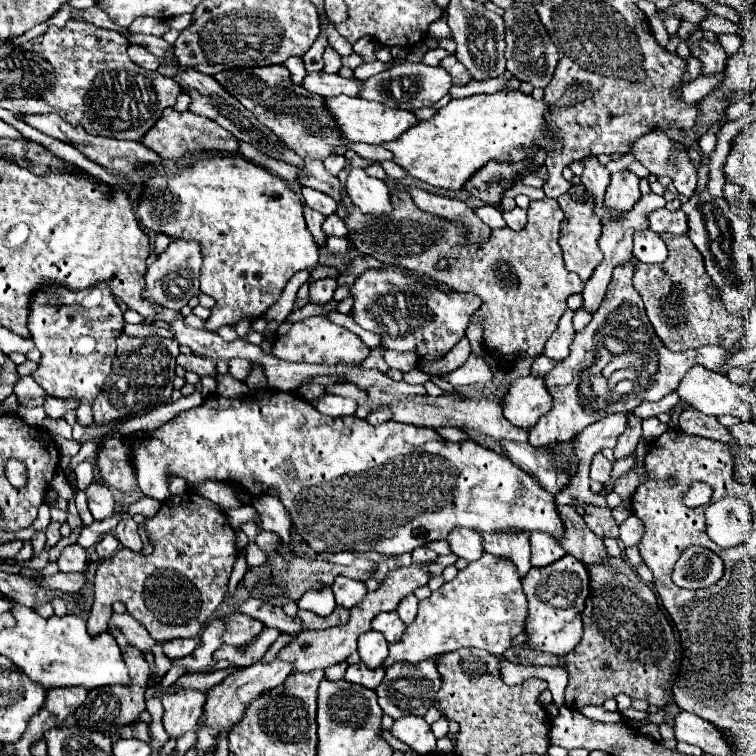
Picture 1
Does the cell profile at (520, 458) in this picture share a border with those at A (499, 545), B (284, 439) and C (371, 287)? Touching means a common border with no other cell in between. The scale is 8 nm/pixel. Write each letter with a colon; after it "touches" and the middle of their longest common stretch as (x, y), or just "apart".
A: apart
B: touches (529, 474)
C: apart

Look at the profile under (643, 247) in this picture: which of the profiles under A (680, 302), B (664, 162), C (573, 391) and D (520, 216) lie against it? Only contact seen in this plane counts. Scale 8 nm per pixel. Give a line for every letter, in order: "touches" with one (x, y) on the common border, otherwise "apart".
A: touches (666, 256)
B: apart
C: touches (637, 258)
D: apart

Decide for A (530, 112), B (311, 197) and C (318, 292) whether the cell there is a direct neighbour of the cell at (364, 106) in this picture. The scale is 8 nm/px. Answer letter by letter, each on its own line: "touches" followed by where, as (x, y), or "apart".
A: touches (401, 133)
B: apart
C: apart

